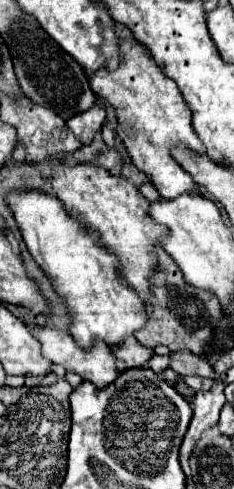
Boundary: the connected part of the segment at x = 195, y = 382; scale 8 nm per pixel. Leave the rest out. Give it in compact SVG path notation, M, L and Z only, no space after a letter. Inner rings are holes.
M186 376L184 382L186 382L192 390L208 390L208 388L212 386L212 380L200 378L200 376Z

